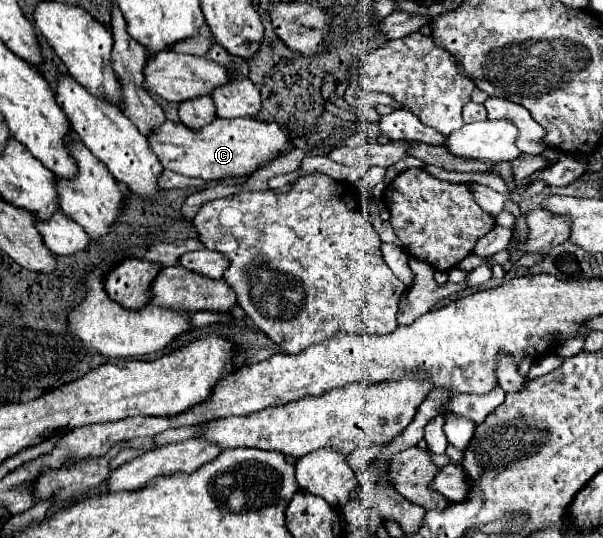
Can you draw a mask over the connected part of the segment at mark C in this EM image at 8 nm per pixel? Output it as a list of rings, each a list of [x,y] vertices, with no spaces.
[[[216,118],[202,130],[190,130],[184,124],[166,120],[164,126],[156,128],[156,132],[148,136],[148,142],[166,170],[174,170],[184,176],[198,176],[204,180],[220,180],[230,176],[250,176],[266,162],[288,150],[292,138],[290,130],[282,124],[260,122],[256,118]]]

